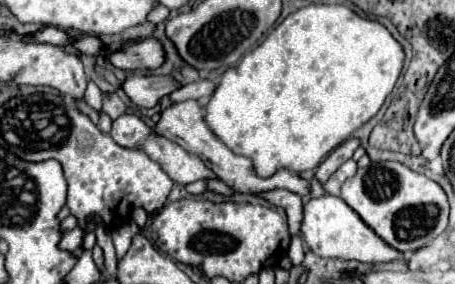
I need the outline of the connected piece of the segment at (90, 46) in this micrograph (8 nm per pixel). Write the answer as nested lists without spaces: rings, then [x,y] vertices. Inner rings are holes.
[[[79,36],[77,42],[75,42],[75,46],[77,46],[77,50],[79,50],[81,54],[89,54],[89,56],[103,52],[101,40],[97,40],[97,38],[93,38],[93,36]]]

